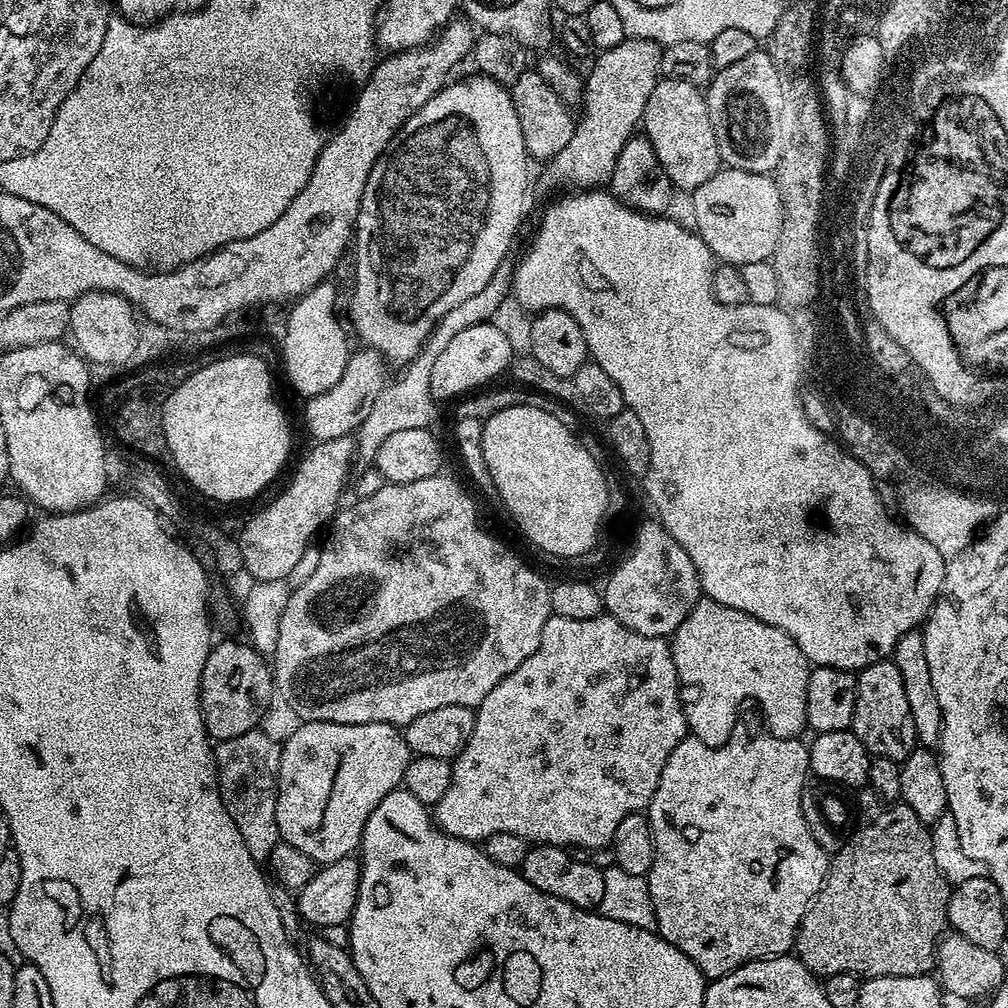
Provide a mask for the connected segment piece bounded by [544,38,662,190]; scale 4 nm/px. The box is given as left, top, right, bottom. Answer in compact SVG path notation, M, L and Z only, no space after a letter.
M625 38L621 44L613 48L605 48L591 61L592 69L586 72L584 82L584 102L578 112L578 123L570 142L566 142L563 150L553 160L547 161L544 172L544 184L548 188L564 187L564 190L596 190L607 186L614 174L614 162L618 162L618 154L622 154L622 146L641 127L646 102L650 98L650 90L654 90L660 75L661 45L649 40L630 40Z

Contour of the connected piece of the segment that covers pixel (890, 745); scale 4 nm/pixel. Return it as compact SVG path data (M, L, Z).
M891 658L879 660L861 668L856 678L856 701L851 732L866 746L872 756L881 756L903 762L916 751L918 741L914 730L914 718L910 718L910 705L906 703L906 690L902 686L902 674Z

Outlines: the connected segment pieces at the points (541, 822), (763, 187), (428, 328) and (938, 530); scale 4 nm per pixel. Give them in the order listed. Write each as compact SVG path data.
M601 614L594 618L575 620L551 615L542 626L542 642L518 670L506 674L486 698L477 704L474 711L476 721L470 734L470 742L454 758L450 790L442 794L442 798L434 806L436 827L454 838L462 838L473 842L483 842L490 834L518 834L518 838L533 845L553 844L569 850L587 850L590 848L606 848L611 845L614 830L618 830L618 822L631 812L643 813L648 803L654 798L654 790L658 790L658 782L662 778L662 766L666 766L666 758L689 735L688 723L684 717L684 704L680 700L682 685L676 677L676 667L672 657L671 643L663 636L647 636L638 634L613 616Z
M724 166L721 167L719 172L714 174L714 178L710 178L710 182L702 182L702 186L698 186L694 189L690 194L690 200L692 200L692 216L696 219L696 224L694 223L695 231L706 242L706 246L710 249L713 257L715 257L717 261L741 266L746 263L767 261L769 257L771 257L774 246L778 242L778 234L780 233L780 226L783 220L782 202L776 189L776 181L771 175L762 172L747 172L746 170L738 170L737 168Z
M471 74L465 80L453 79L422 110L418 110L394 134L386 150L378 158L374 170L370 170L370 178L366 178L366 190L362 190L362 202L356 219L354 233L354 252L356 248L356 285L352 288L352 324L360 335L361 345L373 348L384 357L389 365L403 366L412 361L426 342L426 338L434 330L434 326L458 302L466 302L466 298L474 298L478 290L494 278L494 274L505 263L508 251L512 248L512 239L524 220L524 199L528 196L528 164L530 157L526 150L526 142L522 142L522 126L518 126L518 110L514 110L512 93L507 87L494 82L488 76Z
M936 488L906 489L900 496L901 513L899 512L899 515L902 517L903 523L907 525L907 527L913 528L922 538L926 538L926 542L930 542L930 546L934 546L934 550L938 550L938 554L942 554L946 558L951 558L962 554L973 544L981 529L995 517L992 515L995 514L996 508L990 501L980 500L984 498L981 498L979 495L965 494L960 490L945 491L946 492L939 492Z

